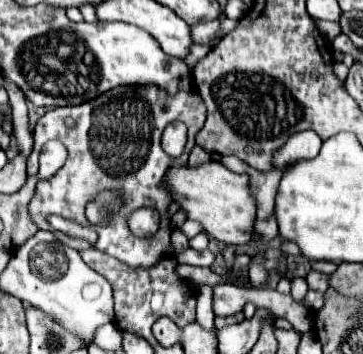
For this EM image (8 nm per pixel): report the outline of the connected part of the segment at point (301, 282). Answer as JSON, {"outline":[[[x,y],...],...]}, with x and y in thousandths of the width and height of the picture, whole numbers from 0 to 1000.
{"outline":[[[802,785],[802,836],[813,853],[835,853],[840,831],[846,831],[846,797],[840,785]]]}

